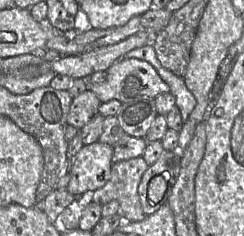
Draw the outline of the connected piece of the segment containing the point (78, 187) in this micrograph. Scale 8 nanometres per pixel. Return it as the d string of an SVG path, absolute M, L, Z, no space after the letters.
M99 141L85 145L75 157L67 191L76 197L80 197L90 195L103 187L110 178L113 151L113 146Z

